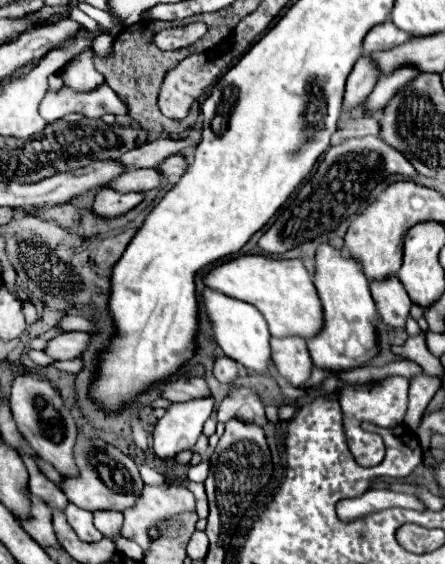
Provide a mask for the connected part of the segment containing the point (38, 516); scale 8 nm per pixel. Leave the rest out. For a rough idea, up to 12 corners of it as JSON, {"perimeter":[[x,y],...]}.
{"perimeter":[[32,496],[32,520],[22,528],[44,548],[62,548],[48,506]]}

